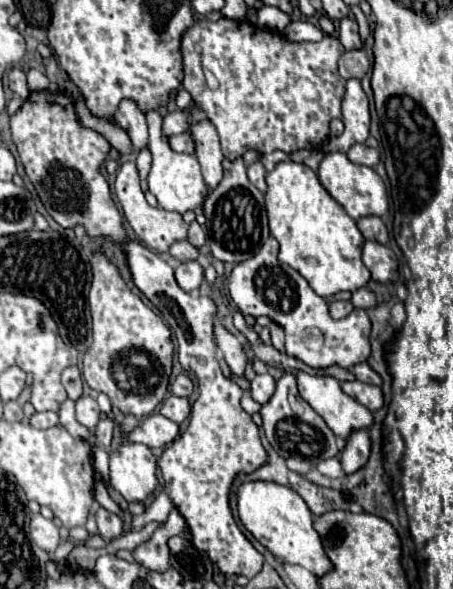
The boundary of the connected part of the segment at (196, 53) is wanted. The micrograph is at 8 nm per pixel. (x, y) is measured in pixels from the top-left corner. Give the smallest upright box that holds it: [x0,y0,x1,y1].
[181,18,345,158]

